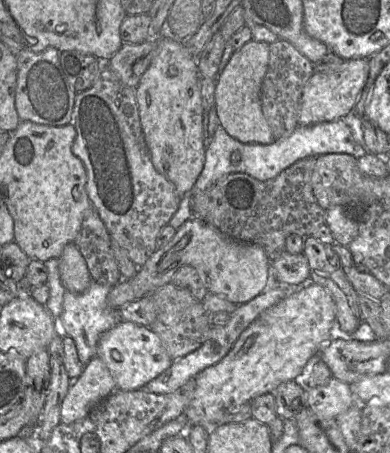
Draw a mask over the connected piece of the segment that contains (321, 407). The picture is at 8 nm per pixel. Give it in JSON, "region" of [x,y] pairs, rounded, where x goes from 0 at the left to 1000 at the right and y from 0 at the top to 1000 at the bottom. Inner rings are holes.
{"region":[[[856,832],[831,850],[787,861],[787,890],[803,909],[831,925],[862,925],[910,892],[897,848]]]}

